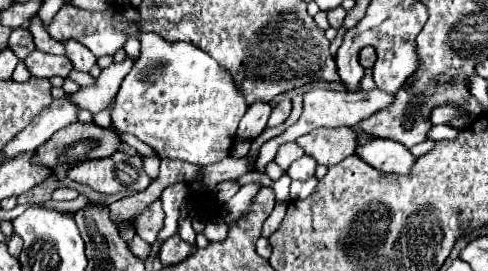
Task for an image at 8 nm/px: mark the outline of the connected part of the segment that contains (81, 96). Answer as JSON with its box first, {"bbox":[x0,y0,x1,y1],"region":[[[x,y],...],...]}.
{"bbox":[72,57,132,113],"region":[[[126,57],[122,63],[112,63],[110,67],[102,69],[98,83],[94,87],[82,87],[78,93],[72,95],[72,101],[78,103],[80,109],[88,109],[90,113],[98,113],[108,107],[108,103],[118,93],[122,80],[132,67],[132,59]]]}

